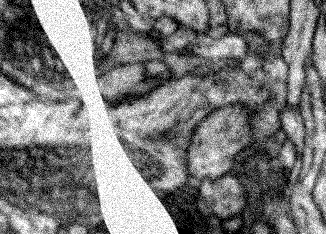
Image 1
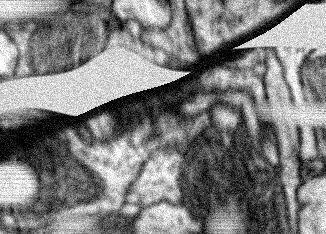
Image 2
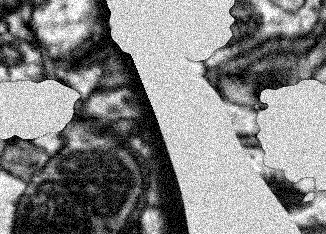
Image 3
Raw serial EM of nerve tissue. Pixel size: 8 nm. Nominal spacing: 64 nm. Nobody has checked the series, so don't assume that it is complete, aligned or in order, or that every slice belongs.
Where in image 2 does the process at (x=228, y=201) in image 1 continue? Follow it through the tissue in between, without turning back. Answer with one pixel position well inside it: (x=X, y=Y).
(x=168, y=223)

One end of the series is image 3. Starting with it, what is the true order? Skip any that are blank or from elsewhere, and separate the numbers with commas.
3, 2, 1

